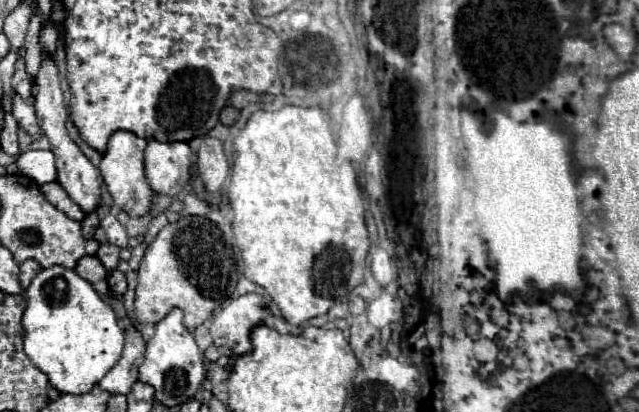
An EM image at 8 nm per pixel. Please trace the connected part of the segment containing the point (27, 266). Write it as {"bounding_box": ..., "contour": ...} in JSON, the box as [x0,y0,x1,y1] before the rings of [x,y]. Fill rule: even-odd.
{"bounding_box":[19,260,43,288],"contour":[[[25,260],[19,268],[21,268],[19,280],[21,280],[21,286],[23,286],[23,288],[27,288],[27,286],[31,284],[31,280],[35,278],[35,274],[43,270],[43,268],[41,268],[41,264],[37,264],[35,260]]]}

